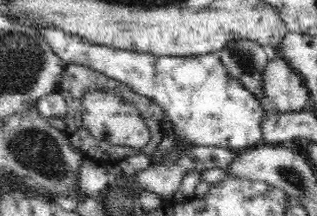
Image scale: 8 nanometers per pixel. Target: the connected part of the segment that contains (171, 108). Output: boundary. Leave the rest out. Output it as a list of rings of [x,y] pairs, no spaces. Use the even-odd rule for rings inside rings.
[[[43,27],[38,28],[42,38],[45,39],[45,42],[53,49],[53,52],[63,60],[64,64],[69,63],[77,63],[85,66],[89,66],[89,68],[93,68],[93,70],[97,70],[100,73],[107,75],[109,78],[118,80],[119,82],[125,83],[129,88],[133,89],[137,94],[141,96],[146,96],[149,98],[153,98],[161,109],[164,111],[165,120],[170,120],[174,125],[174,135],[179,139],[187,139],[191,146],[218,146],[223,148],[231,149],[232,151],[242,151],[247,150],[248,146],[260,145],[261,144],[261,134],[262,134],[262,124],[264,118],[264,107],[263,103],[259,101],[259,97],[255,96],[255,93],[249,92],[245,86],[241,85],[239,80],[231,77],[227,72],[225,65],[222,63],[220,59],[220,54],[217,52],[211,52],[209,54],[201,54],[201,56],[157,56],[155,54],[142,53],[137,51],[130,50],[121,50],[116,49],[113,46],[101,46],[91,44],[81,37],[71,34],[69,32],[65,32],[63,30],[59,30],[53,27]]]

